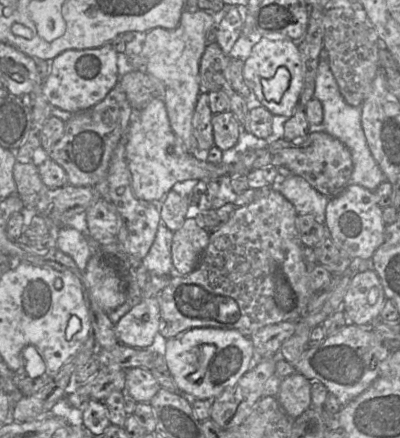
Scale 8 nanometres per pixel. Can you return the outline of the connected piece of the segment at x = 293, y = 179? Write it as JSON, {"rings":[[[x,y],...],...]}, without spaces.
{"rings":[[[286,169],[280,170],[280,178],[271,186],[279,191],[296,209],[298,214],[312,214],[325,224],[328,197],[315,190],[305,179],[291,175]]]}

